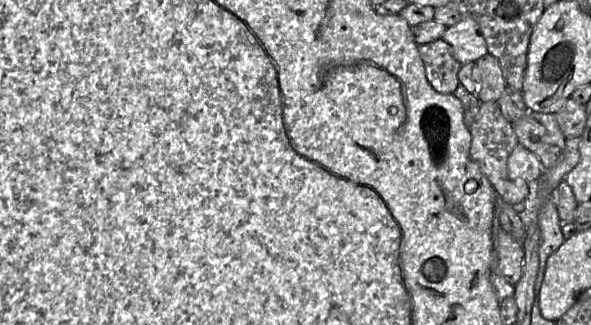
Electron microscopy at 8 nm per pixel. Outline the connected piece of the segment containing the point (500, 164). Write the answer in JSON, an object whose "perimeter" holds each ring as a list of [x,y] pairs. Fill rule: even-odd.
{"perimeter":[[[497,102],[480,103],[479,111],[469,131],[471,135],[470,156],[479,165],[499,198],[511,205],[526,199],[529,195],[529,184],[522,179],[512,180],[508,176],[508,158],[518,144],[518,138],[512,128],[512,123],[502,114],[499,104]]]}

